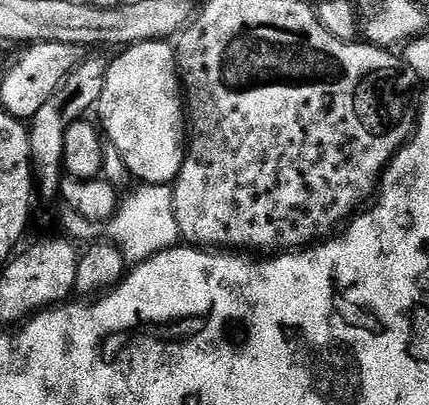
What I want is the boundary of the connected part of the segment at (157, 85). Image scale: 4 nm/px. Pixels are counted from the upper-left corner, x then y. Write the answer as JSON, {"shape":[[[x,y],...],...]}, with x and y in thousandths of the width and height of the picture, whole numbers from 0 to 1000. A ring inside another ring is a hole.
{"shape":[[[373,96],[366,101],[322,101],[315,111],[294,114],[280,131],[287,133],[282,133],[259,163],[247,163],[240,230],[226,252],[231,289],[240,296],[240,309],[235,306],[238,326],[245,331],[252,351],[259,346],[261,353],[268,356],[261,358],[266,375],[275,378],[277,390],[287,398],[289,420],[294,420],[298,430],[305,425],[308,432],[317,437],[317,449],[347,457],[387,457],[406,449],[408,440],[417,435],[417,415],[427,407],[427,380],[431,375],[431,252],[422,237],[422,202],[413,178],[410,128],[387,99]]]}

